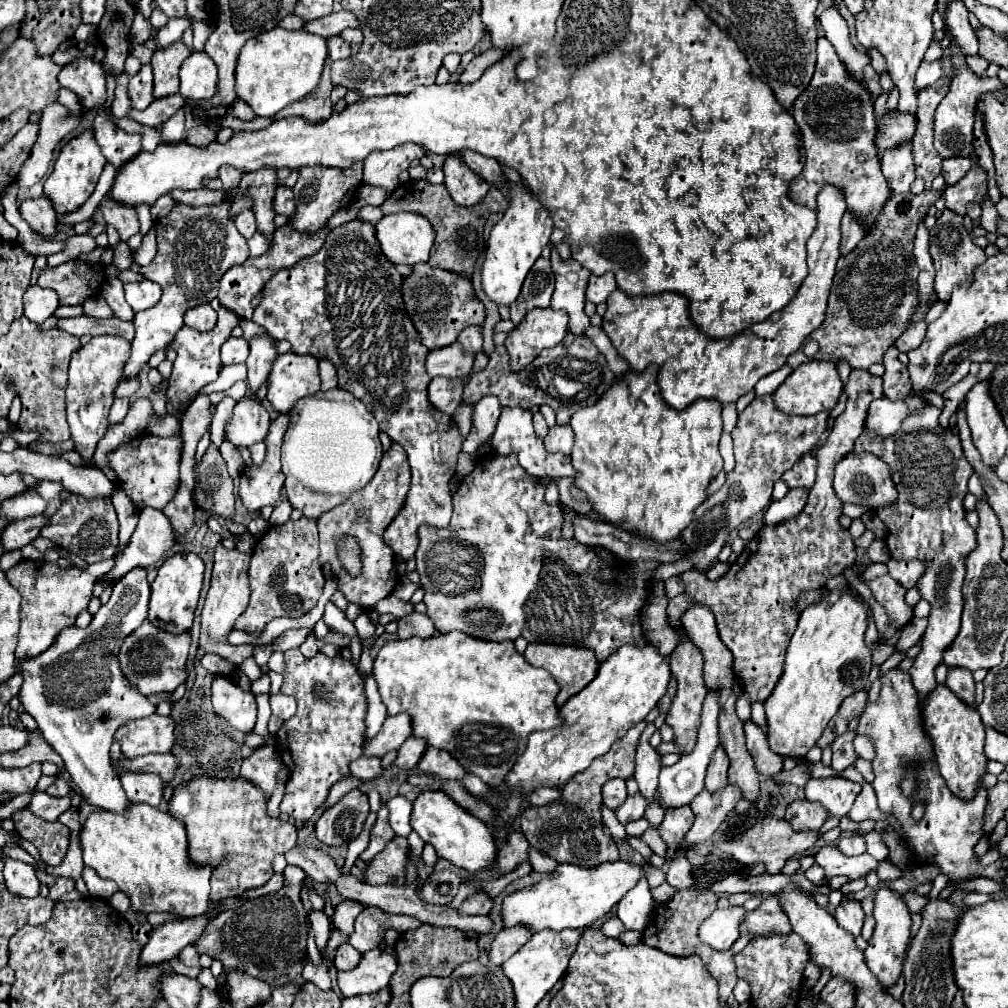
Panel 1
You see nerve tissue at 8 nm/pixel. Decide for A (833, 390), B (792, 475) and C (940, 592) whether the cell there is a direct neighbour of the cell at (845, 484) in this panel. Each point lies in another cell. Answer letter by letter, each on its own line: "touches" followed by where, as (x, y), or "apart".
A: apart
B: apart
C: touches (890, 473)

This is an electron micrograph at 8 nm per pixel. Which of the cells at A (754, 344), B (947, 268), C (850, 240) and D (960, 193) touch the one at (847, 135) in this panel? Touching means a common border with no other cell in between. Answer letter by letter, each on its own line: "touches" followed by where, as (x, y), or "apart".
A: touches (833, 186)
B: apart
C: touches (856, 220)
D: apart

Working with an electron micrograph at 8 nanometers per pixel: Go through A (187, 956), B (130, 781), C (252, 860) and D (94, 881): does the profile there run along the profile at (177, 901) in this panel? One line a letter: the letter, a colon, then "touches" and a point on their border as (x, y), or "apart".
A: apart
B: touches (146, 803)
C: touches (187, 851)
D: touches (101, 876)

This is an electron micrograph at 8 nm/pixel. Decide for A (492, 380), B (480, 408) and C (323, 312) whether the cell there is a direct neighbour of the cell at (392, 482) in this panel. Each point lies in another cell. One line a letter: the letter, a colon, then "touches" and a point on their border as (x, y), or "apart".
A: apart
B: apart
C: touches (405, 497)

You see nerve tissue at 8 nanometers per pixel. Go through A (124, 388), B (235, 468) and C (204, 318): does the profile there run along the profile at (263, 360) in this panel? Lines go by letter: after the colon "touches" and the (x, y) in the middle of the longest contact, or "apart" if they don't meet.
A: apart
B: apart
C: apart

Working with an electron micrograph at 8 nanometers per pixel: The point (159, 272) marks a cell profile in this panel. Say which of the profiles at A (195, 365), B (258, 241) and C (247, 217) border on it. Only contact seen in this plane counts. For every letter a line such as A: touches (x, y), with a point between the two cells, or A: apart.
A: touches (175, 335)
B: touches (248, 247)
C: touches (238, 230)

